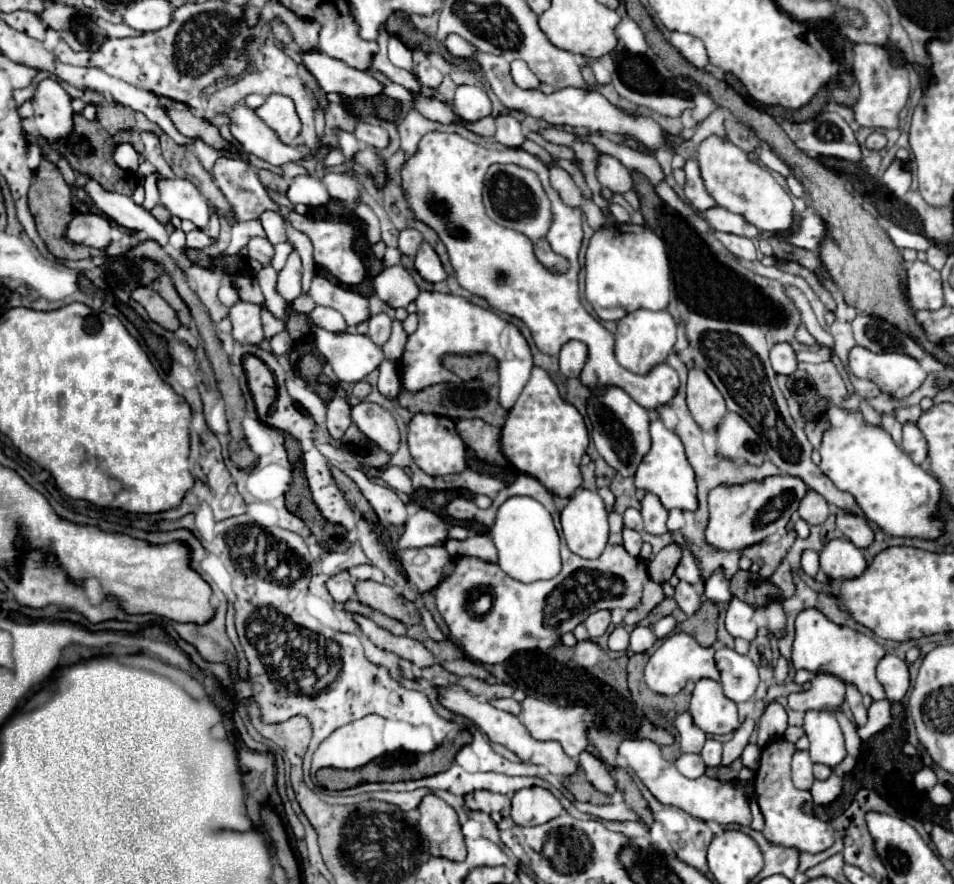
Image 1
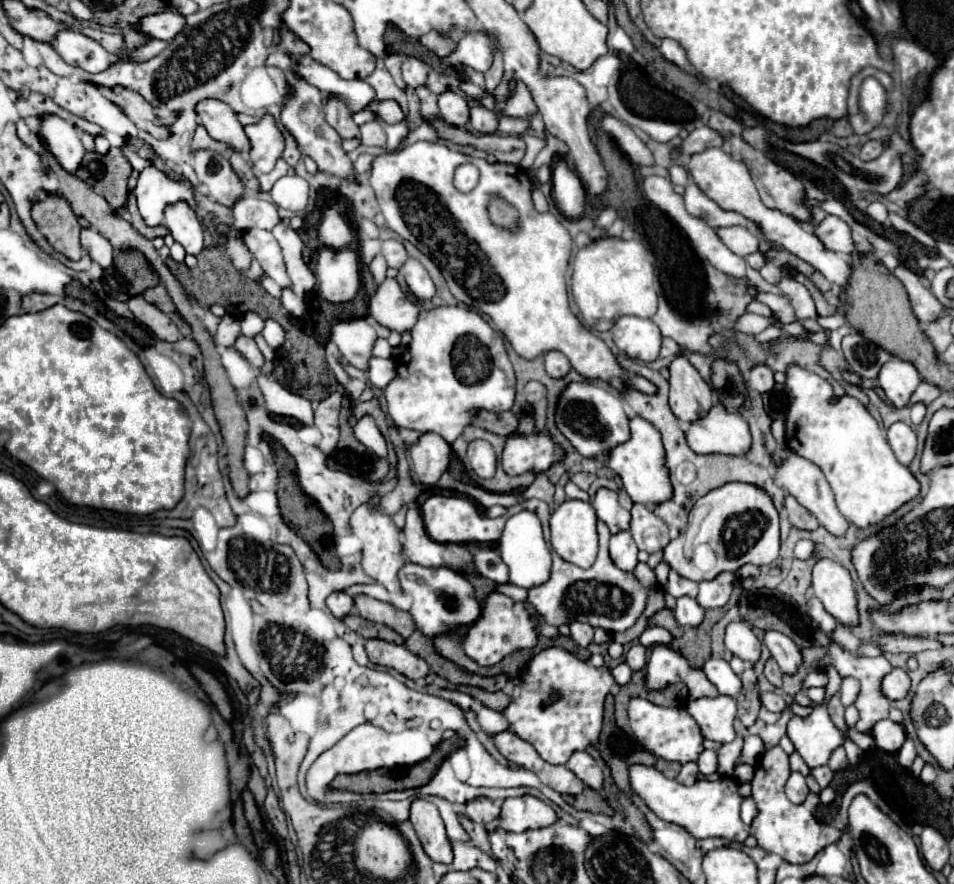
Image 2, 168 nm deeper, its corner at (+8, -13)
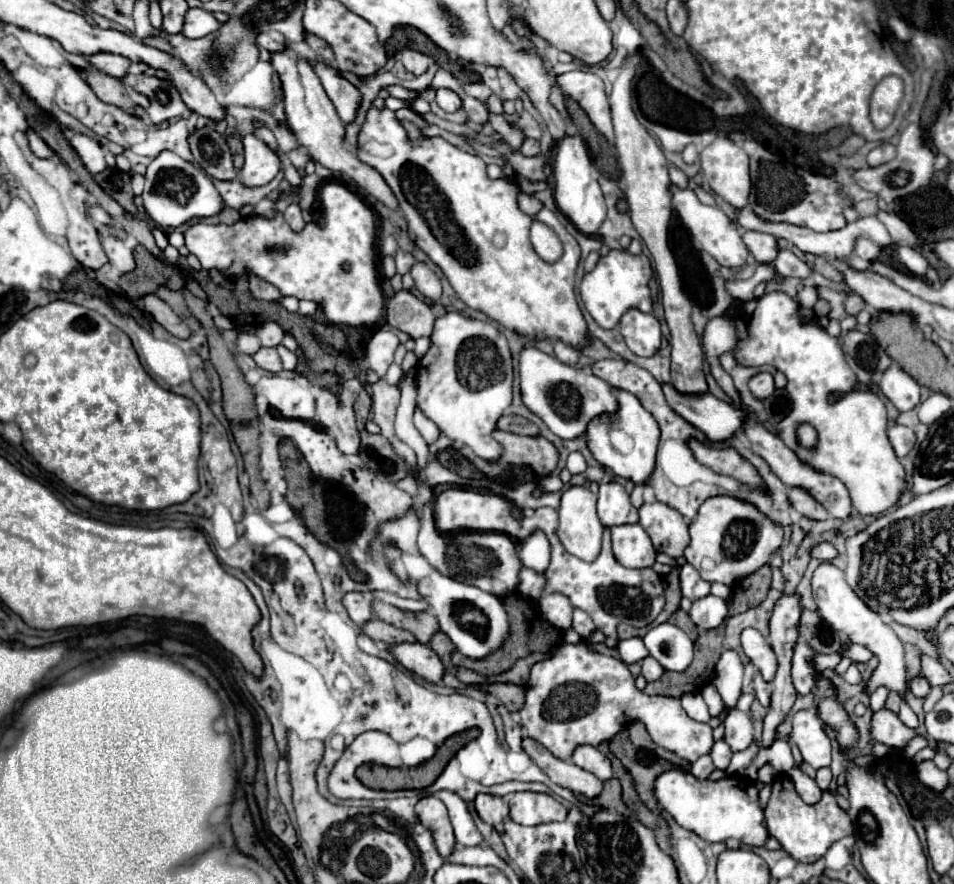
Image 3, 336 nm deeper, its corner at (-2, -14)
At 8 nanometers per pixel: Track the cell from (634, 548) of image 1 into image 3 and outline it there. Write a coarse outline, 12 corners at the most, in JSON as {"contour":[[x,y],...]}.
{"contour":[[612,527],[614,557],[630,569],[654,565],[656,551],[646,531]]}

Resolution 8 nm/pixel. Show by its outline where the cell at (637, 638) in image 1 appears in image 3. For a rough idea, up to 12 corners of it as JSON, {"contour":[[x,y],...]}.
{"contour":[[652,655],[642,659],[642,675],[656,681],[664,673]]}

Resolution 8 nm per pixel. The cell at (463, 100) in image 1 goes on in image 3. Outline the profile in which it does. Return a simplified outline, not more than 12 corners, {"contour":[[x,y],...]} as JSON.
{"contour":[[438,89],[436,101],[448,113],[462,107],[462,99],[450,89]]}

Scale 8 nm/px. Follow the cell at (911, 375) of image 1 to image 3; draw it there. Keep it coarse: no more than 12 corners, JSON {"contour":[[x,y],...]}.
{"contour":[[898,363],[882,379],[882,393],[898,411],[920,403],[920,385]]}

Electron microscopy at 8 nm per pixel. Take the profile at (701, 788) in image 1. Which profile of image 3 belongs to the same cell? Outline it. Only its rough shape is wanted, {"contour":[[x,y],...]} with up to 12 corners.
{"contour":[[664,771],[654,797],[704,841],[764,845],[746,777],[698,781]]}

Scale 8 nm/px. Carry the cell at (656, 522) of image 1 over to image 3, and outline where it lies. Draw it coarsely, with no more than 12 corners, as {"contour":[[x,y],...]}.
{"contour":[[644,503],[638,523],[658,553],[680,557],[690,541],[682,515]]}

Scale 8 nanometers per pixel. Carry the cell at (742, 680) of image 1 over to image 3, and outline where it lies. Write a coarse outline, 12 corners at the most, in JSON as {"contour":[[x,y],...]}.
{"contour":[[724,651],[714,685],[728,707],[742,693],[744,665],[736,651]]}

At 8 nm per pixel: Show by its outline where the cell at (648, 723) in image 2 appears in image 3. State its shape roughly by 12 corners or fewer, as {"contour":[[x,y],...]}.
{"contour":[[562,643],[532,667],[524,735],[558,759],[640,719],[690,763],[712,727],[644,695],[626,663]]}

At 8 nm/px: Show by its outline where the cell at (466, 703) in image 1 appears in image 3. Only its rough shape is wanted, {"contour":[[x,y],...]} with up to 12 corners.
{"contour":[[536,739],[522,751],[560,787],[588,799],[604,783],[572,761],[556,759]]}

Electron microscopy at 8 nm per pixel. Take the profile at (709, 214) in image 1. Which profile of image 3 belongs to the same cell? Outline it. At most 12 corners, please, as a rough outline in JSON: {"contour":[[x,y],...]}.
{"contour":[[744,231],[742,239],[758,263],[772,263],[778,247],[772,235]]}

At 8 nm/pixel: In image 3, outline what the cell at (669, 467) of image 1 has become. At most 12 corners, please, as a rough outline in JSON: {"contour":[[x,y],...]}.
{"contour":[[628,391],[588,425],[594,459],[644,485],[660,427]]}

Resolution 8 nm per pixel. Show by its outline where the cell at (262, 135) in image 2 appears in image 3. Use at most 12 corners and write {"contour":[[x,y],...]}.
{"contour":[[254,133],[242,139],[240,181],[250,187],[270,183],[280,157]]}

